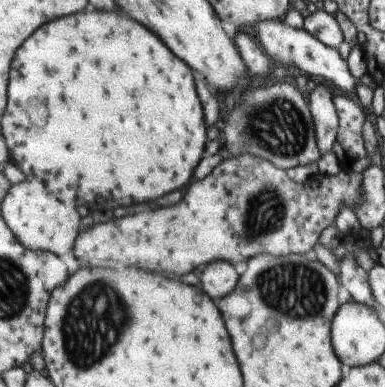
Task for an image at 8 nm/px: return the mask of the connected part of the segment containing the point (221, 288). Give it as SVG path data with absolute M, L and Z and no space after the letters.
M229 261L209 264L201 278L203 278L201 284L203 284L205 292L209 292L209 296L213 296L213 300L225 298L239 284L239 272L235 270L234 264L229 264Z

